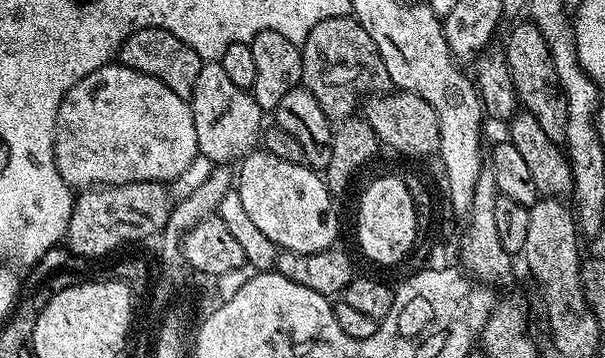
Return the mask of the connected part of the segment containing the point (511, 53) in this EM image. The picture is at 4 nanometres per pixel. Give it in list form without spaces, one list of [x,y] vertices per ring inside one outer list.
[[[531,22],[516,24],[508,36],[508,45],[503,45],[502,51],[510,78],[514,78],[516,99],[522,105],[523,111],[534,114],[538,118],[538,126],[546,130],[547,136],[557,142],[563,141],[568,121],[568,103],[564,97],[564,89],[556,77],[552,55],[548,49],[546,38],[538,30],[538,26]]]

